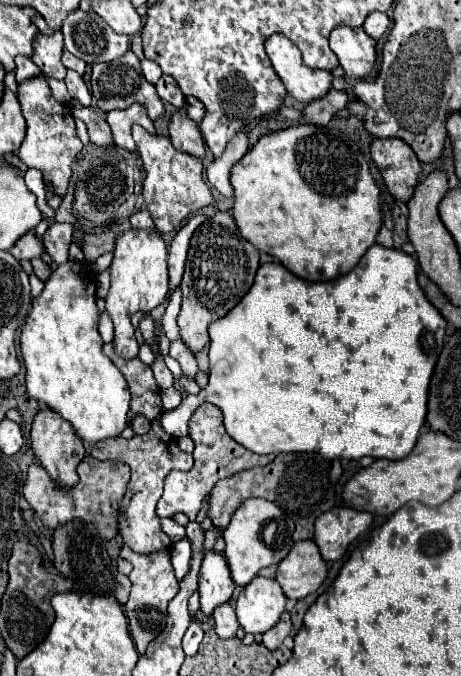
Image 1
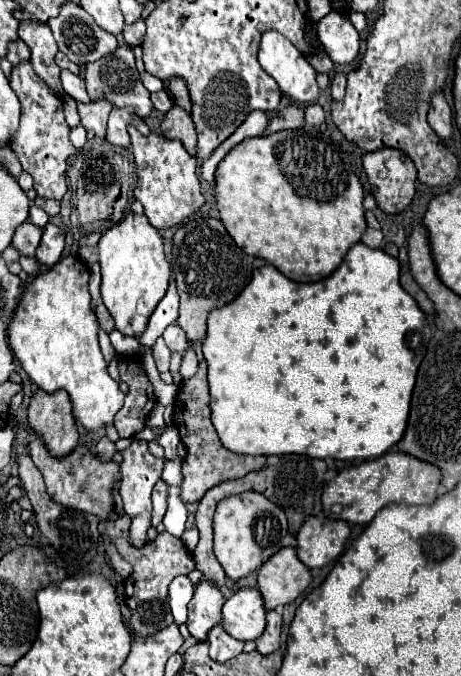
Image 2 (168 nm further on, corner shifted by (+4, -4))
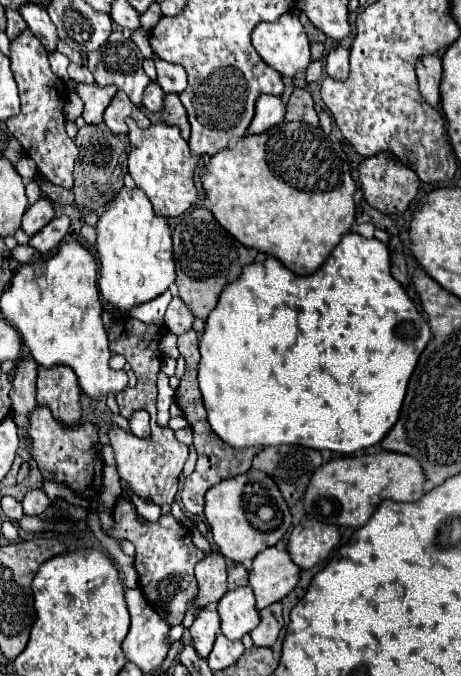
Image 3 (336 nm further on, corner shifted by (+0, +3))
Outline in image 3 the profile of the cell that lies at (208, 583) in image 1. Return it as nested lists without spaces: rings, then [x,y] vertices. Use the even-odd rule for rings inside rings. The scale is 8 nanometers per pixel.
[[[214,608],[208,610],[198,610],[194,624],[190,626],[190,634],[194,640],[194,648],[200,658],[206,658],[212,650],[214,638],[220,632],[220,618]]]

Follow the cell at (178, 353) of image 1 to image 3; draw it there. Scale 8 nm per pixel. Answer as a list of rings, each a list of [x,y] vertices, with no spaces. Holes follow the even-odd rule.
[[[174,296],[166,310],[166,328],[172,334],[180,336],[192,328],[192,320],[194,320],[194,316],[190,314],[190,310],[184,306],[184,302],[178,296]]]

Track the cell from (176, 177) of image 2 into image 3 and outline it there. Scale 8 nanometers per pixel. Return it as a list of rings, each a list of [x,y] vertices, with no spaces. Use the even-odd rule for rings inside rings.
[[[128,118],[130,128],[130,154],[128,154],[128,172],[134,178],[136,186],[150,198],[156,216],[172,218],[184,214],[196,200],[198,190],[194,186],[194,170],[198,168],[200,158],[190,154],[188,142],[182,138],[180,128],[168,124],[152,124],[146,130],[138,128],[132,118]]]

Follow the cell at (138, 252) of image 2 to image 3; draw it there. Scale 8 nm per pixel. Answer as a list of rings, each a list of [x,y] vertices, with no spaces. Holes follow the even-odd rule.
[[[118,190],[116,198],[100,214],[96,232],[96,250],[100,260],[98,288],[102,298],[116,310],[130,314],[132,308],[164,294],[174,282],[176,274],[168,222],[154,214],[152,204],[142,190]]]

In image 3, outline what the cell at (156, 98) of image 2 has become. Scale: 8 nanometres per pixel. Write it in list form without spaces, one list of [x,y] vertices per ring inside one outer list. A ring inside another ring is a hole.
[[[152,82],[152,84],[146,88],[146,94],[144,94],[144,106],[146,106],[148,110],[152,110],[152,112],[158,112],[158,110],[162,110],[162,106],[164,106],[162,98],[164,98],[164,92],[160,90],[158,84]]]

